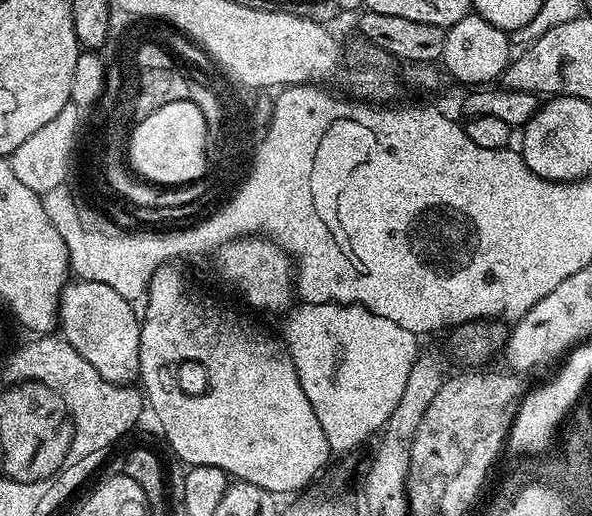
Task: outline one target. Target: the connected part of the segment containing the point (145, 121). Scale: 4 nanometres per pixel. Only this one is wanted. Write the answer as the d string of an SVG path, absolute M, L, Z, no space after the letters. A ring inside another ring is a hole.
M191 100L177 101L171 103L165 103L163 107L157 108L157 111L153 111L148 117L142 118L138 122L140 124L136 129L132 128L129 133L129 165L132 170L145 182L151 182L152 185L158 185L162 187L176 187L190 185L192 182L198 181L199 178L204 176L205 170L209 165L209 140L206 127L206 117L202 111Z

